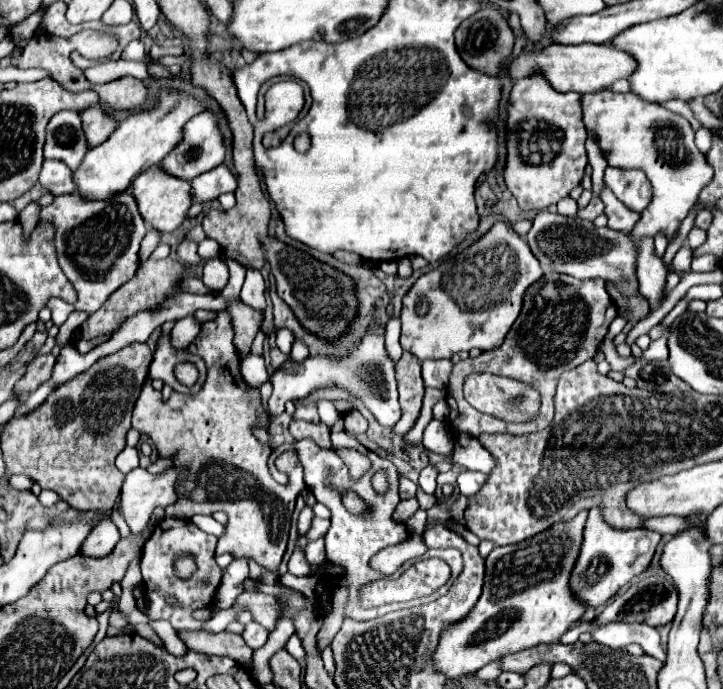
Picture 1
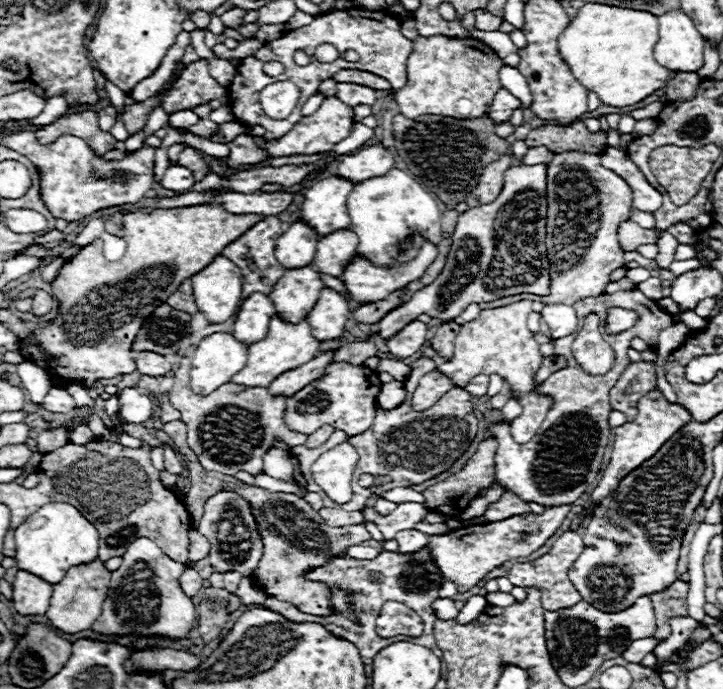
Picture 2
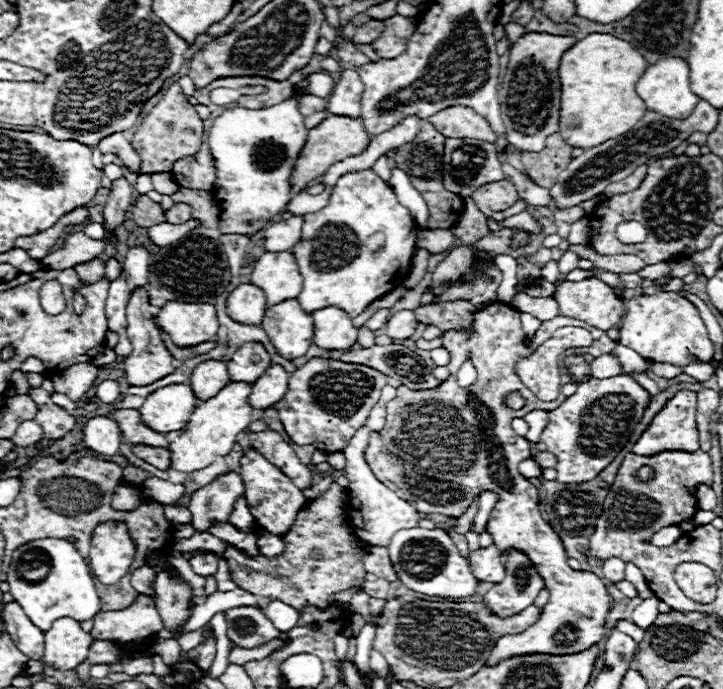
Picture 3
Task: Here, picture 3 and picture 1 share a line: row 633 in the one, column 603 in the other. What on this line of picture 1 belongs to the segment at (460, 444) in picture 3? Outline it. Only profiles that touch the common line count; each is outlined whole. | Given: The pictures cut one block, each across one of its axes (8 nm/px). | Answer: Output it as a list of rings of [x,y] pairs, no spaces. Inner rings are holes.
[[[592,508],[584,526],[584,540],[580,546],[578,560],[570,574],[570,592],[580,604],[586,608],[598,608],[606,604],[624,584],[628,584],[634,576],[642,574],[660,542],[660,534],[636,528],[636,530],[614,530],[610,528],[598,508]]]

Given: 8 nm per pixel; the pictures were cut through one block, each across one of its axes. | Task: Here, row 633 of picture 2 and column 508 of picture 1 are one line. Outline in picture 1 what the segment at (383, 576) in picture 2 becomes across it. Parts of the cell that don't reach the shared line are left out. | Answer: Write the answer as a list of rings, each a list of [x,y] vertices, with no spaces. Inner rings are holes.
[[[550,272],[534,282],[522,300],[522,310],[512,328],[508,330],[504,342],[490,350],[482,352],[478,358],[468,358],[464,362],[454,364],[450,382],[448,382],[448,404],[450,416],[448,424],[454,428],[454,422],[462,418],[466,426],[462,434],[472,438],[480,438],[482,434],[528,434],[536,430],[544,430],[554,416],[554,390],[562,372],[580,366],[582,362],[594,358],[600,342],[604,340],[610,322],[616,318],[616,306],[610,300],[602,280],[576,280],[572,276],[564,276],[560,272]],[[472,372],[500,372],[500,376],[516,376],[518,380],[534,386],[540,396],[544,396],[544,404],[540,408],[540,416],[528,424],[508,424],[504,420],[496,420],[488,414],[474,410],[462,396],[462,382]]]

